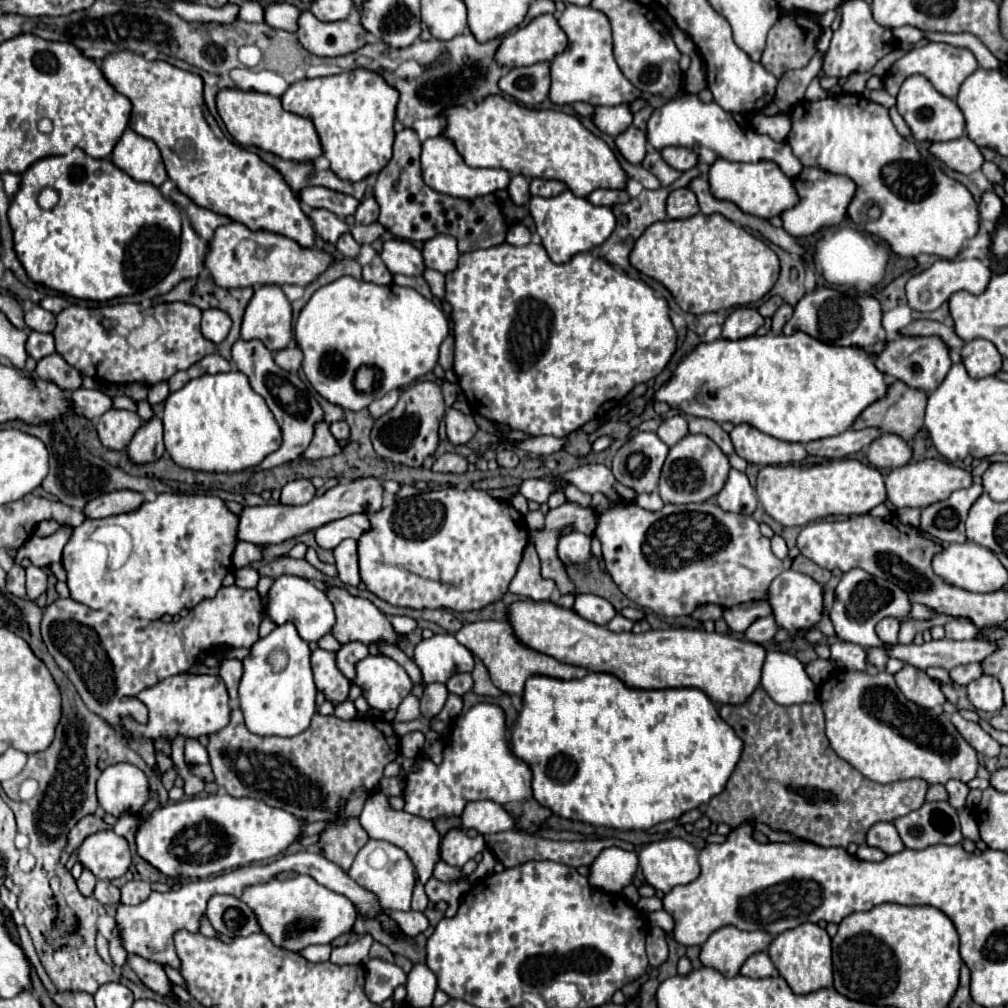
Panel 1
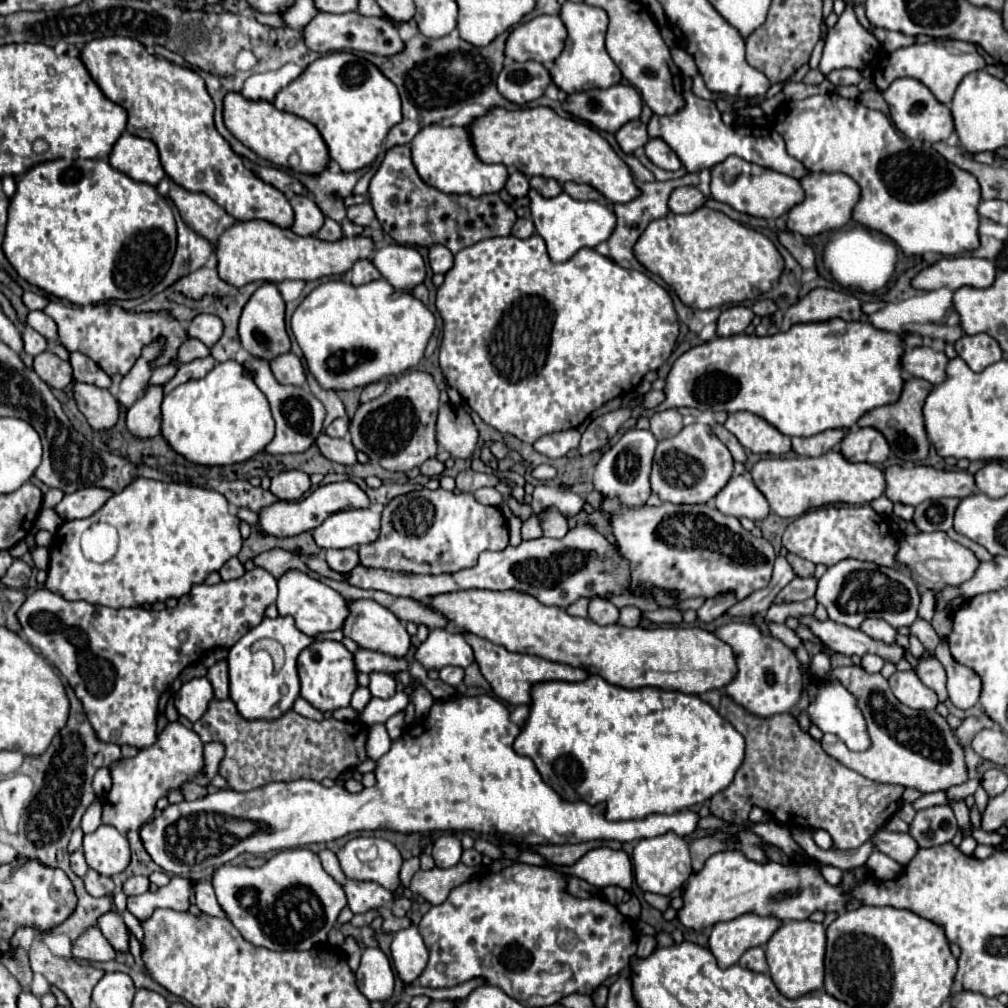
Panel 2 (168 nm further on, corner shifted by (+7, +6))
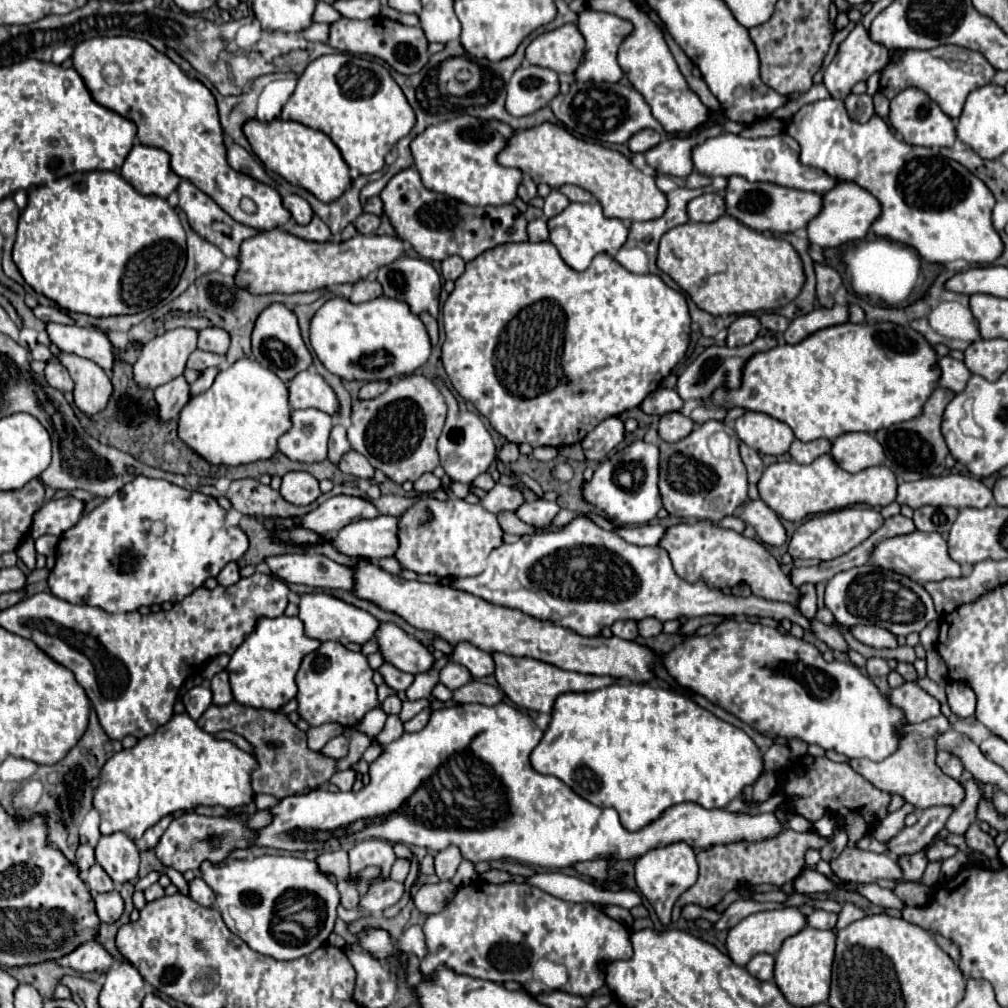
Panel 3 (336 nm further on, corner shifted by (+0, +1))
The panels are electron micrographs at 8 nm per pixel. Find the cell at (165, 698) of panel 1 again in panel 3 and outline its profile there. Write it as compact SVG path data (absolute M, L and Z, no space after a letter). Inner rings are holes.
M195 686L195 688L191 688L191 690L183 696L183 704L185 704L187 714L189 714L193 720L199 720L199 716L213 704L211 690L205 688L205 686Z

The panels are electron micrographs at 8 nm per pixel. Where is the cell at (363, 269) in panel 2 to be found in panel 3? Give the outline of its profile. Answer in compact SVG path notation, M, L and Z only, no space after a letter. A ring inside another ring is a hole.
M359 280L353 284L353 294L351 294L351 302L367 302L367 300L373 300L377 296L383 294L383 288L377 280Z

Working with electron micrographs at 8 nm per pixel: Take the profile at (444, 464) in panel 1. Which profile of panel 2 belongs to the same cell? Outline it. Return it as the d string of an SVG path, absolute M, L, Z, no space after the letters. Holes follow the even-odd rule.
M436 457L420 465L420 475L424 477L438 477L442 471L444 471L444 463L440 463Z

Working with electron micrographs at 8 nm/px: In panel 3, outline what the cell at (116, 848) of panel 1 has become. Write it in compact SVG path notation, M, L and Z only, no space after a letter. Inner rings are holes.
M121 832L101 836L95 846L95 858L115 884L125 884L137 878L139 850L135 842Z

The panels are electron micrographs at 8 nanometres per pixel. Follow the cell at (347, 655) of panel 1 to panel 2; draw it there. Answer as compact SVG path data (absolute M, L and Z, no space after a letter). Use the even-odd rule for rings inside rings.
M360 649L358 653L354 653L356 659L356 667L362 673L390 673L392 677L396 677L400 671L408 669L408 661L406 659L396 659L384 653L376 653L376 651L368 651L368 649Z

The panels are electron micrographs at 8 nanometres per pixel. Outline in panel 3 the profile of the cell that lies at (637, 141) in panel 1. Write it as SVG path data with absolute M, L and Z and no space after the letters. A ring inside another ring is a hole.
M641 130L641 132L637 132L631 140L629 140L629 150L631 152L647 152L649 148L653 148L653 146L657 146L661 142L661 134L659 132L655 132L655 130Z

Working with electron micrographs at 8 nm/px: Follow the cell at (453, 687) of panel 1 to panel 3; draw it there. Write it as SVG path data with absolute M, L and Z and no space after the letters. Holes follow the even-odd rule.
M449 662L449 664L441 670L441 676L439 676L439 682L445 684L449 690L457 690L457 688L461 688L463 684L467 684L469 680L471 680L469 670L465 670L465 666L455 664L455 662Z

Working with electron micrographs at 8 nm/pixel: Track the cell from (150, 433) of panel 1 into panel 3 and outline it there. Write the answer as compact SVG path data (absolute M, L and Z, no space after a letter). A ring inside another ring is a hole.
M183 376L159 386L155 390L155 402L159 406L157 416L159 422L169 422L179 416L179 410L189 402L189 384Z

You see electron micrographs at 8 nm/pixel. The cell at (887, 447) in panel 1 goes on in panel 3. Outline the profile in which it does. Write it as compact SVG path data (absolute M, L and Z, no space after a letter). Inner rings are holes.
M865 432L843 434L841 438L835 438L831 456L843 470L853 474L871 466L879 466L885 460L883 446L873 434Z

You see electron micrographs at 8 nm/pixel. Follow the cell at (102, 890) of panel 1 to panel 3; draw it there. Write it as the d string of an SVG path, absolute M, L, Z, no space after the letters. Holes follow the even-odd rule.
M97 864L85 874L85 882L91 888L91 892L97 892L97 894L105 894L105 892L115 890L115 884L109 878L109 874L101 866L97 866Z

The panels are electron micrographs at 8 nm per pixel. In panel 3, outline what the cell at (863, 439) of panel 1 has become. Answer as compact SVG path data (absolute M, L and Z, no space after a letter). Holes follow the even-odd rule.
M819 438L819 440L813 440L813 442L795 440L789 448L789 454L799 464L811 464L815 458L819 458L823 454L829 454L831 446L833 446L833 442L827 440L827 438Z

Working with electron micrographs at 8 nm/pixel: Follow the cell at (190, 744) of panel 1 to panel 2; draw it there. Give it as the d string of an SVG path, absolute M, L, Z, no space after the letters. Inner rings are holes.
M172 721L164 727L162 733L158 733L154 745L138 749L134 757L122 757L110 763L108 769L112 787L110 793L102 799L102 823L116 827L120 833L136 831L154 817L154 809L160 797L166 797L174 789L182 789L184 783L194 781L194 777L204 771L204 743L192 729ZM152 779L158 783L158 787L152 787Z

